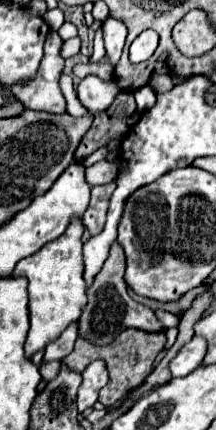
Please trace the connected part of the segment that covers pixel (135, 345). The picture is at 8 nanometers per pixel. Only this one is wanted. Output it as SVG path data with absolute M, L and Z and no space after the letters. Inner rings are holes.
M128 329L128 331L122 331L114 343L110 343L108 347L96 347L92 343L86 343L82 339L76 341L76 347L74 351L64 357L64 365L70 369L70 371L76 371L76 373L82 373L86 369L86 365L90 365L92 361L96 359L102 359L108 367L108 373L110 373L110 381L108 385L100 391L100 403L104 407L112 407L116 401L120 401L128 391L132 391L134 387L138 387L152 371L152 365L154 365L154 359L158 357L158 353L164 349L166 345L166 331L158 331L158 333L148 333L148 331L140 331L140 329Z

